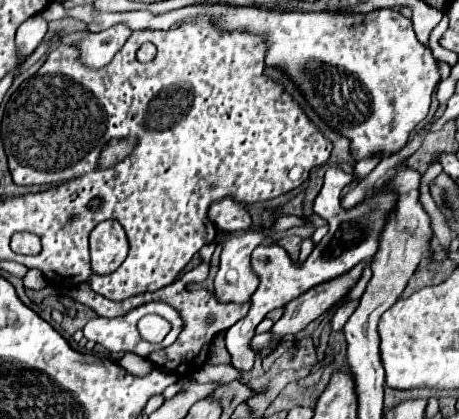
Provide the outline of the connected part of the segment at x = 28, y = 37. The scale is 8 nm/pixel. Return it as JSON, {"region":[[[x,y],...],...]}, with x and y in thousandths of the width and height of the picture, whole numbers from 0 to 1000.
{"region":[[[70,38],[44,57],[44,67],[35,76],[35,115],[39,115],[44,148],[52,148],[83,115],[83,105],[100,86],[100,72],[105,72],[105,62],[87,38]]]}

